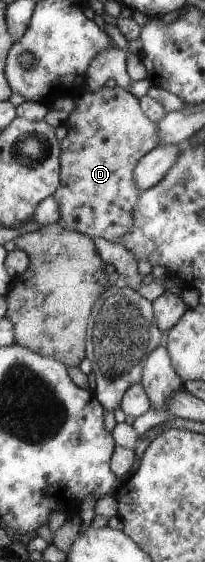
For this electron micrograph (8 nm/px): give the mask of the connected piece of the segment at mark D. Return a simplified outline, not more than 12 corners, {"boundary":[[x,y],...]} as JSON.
{"boundary":[[116,85],[75,98],[54,194],[74,231],[129,235],[160,144]]}

